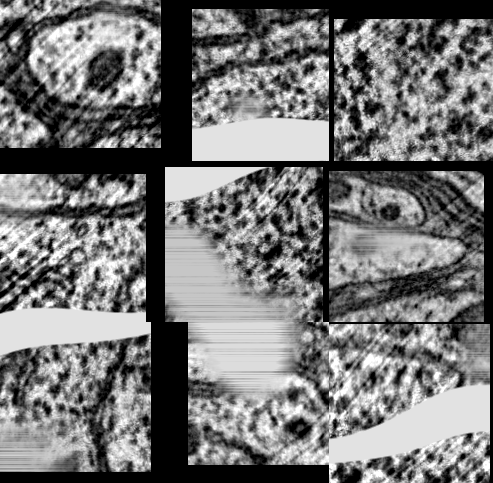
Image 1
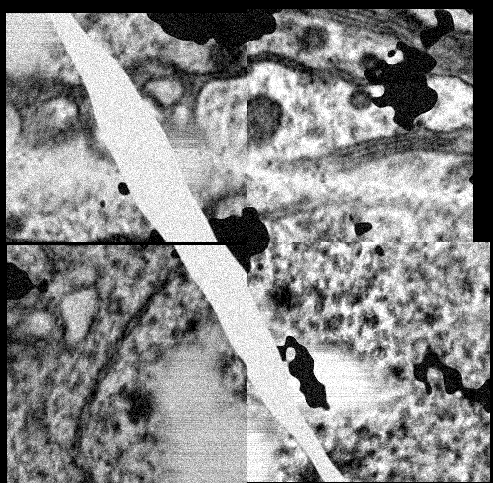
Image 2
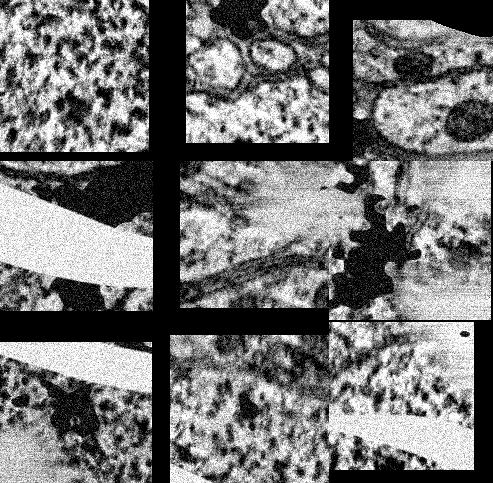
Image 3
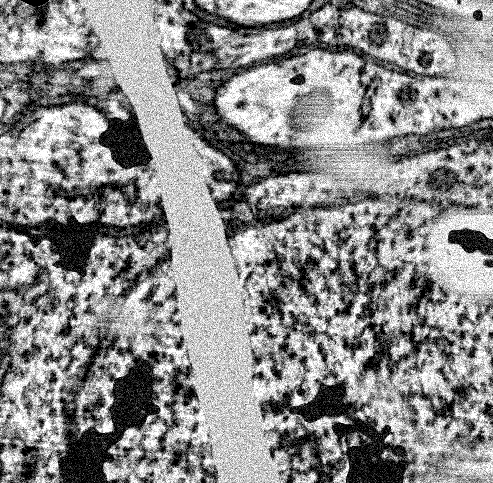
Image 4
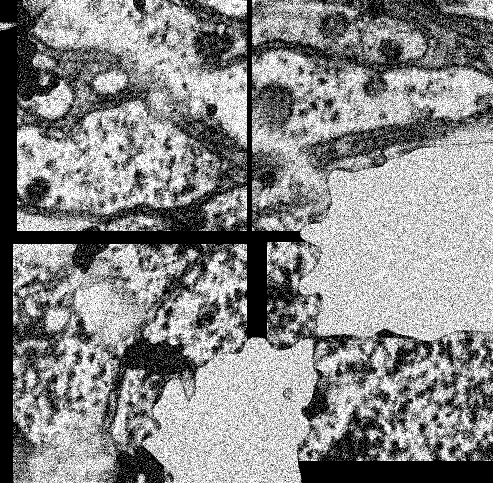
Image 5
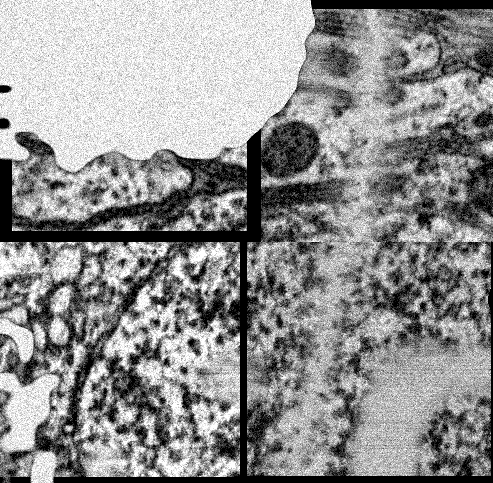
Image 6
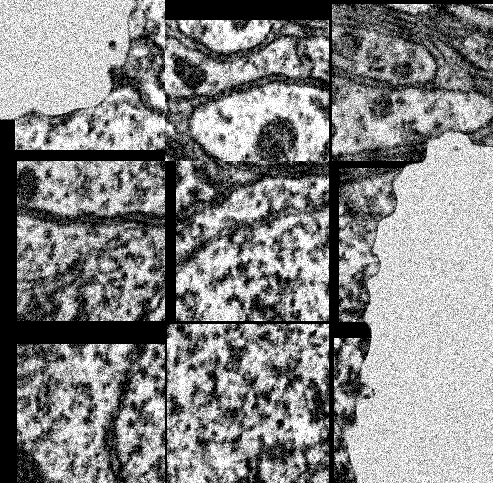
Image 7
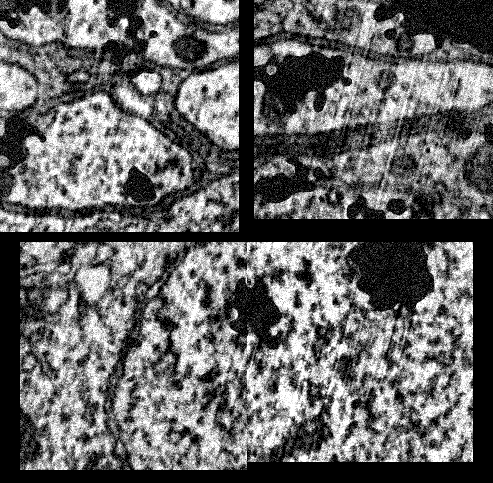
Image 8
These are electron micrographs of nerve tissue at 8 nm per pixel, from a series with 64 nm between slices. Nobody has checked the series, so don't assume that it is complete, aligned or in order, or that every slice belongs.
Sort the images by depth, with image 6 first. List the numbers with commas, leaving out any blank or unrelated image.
6, 3, 2, 5, 8, 7, 4, 1

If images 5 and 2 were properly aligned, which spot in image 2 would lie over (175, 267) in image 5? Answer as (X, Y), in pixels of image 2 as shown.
(158, 275)

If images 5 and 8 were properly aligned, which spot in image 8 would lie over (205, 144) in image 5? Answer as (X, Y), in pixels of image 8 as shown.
(172, 141)

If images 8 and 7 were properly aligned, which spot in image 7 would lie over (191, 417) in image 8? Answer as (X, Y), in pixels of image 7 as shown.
(173, 433)

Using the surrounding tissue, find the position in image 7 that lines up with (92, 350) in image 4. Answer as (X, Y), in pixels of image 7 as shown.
(134, 364)

